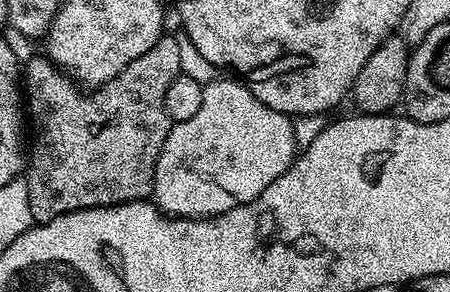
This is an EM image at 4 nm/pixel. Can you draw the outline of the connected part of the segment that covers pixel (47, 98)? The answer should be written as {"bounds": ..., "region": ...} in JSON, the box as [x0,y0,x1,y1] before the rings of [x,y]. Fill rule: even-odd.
{"bounds":[23,36,181,224],"region":[[[162,36],[146,54],[139,56],[139,60],[131,60],[119,76],[92,92],[81,92],[85,94],[76,94],[72,90],[74,87],[44,57],[41,58],[33,58],[23,66],[27,118],[30,123],[33,121],[33,147],[30,145],[27,150],[25,187],[34,223],[44,224],[73,211],[148,199],[153,192],[155,168],[171,125],[165,111],[167,87],[181,73],[176,37]]]}

